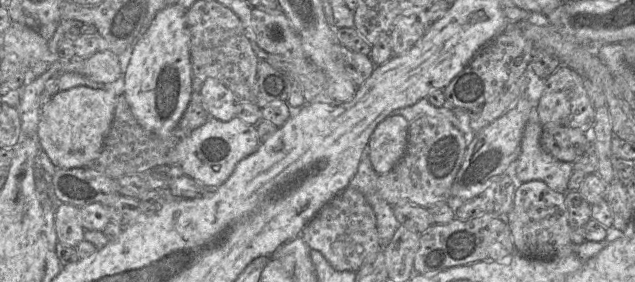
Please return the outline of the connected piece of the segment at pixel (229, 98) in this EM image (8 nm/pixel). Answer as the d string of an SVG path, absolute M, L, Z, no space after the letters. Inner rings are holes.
M207 78L199 94L211 118L229 121L235 117L233 93L219 80Z

